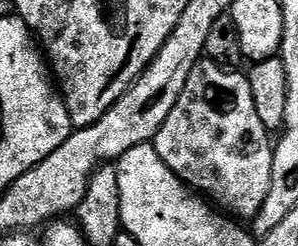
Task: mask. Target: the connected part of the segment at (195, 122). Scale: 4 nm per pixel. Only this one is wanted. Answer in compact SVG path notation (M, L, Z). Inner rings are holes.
M199 61L192 73L188 73L188 85L184 85L184 93L180 93L172 113L168 113L164 125L160 125L160 133L156 133L152 145L156 153L160 153L160 161L164 161L164 165L168 165L178 179L223 212L239 220L246 219L242 221L253 221L260 213L264 197L268 197L268 185L272 185L274 147L271 132L266 130L264 121L260 121L256 113L256 101L252 101L249 78L241 70Z

